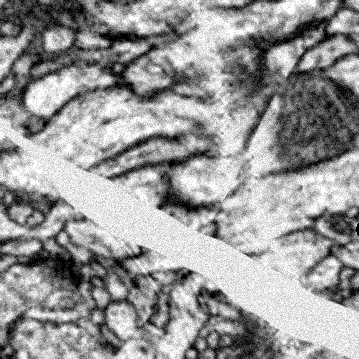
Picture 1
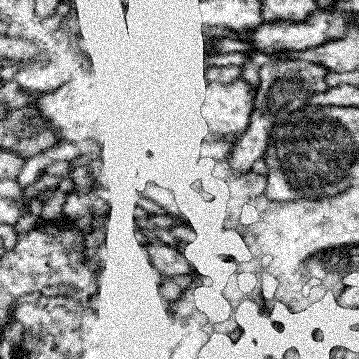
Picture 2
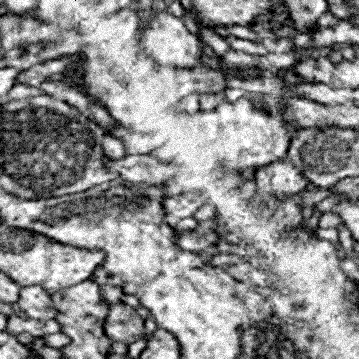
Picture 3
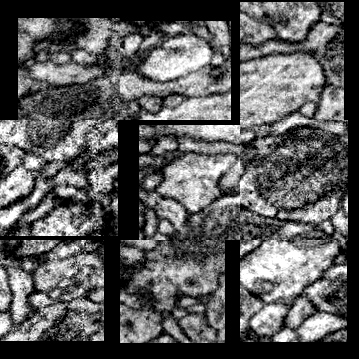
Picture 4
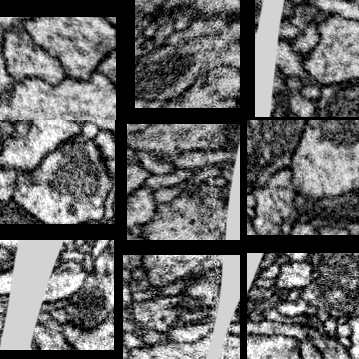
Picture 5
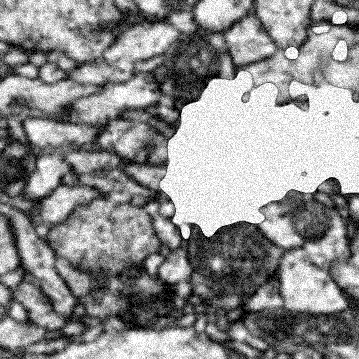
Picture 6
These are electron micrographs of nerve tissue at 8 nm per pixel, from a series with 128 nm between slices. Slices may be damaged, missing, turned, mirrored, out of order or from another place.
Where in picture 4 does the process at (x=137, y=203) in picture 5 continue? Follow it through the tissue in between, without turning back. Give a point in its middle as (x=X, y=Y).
(x=5, y=219)

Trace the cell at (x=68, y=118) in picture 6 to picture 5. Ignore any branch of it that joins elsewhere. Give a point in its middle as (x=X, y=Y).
(x=69, y=277)

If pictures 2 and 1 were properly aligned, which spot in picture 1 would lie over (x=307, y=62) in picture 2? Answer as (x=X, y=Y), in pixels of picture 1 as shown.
(x=290, y=47)

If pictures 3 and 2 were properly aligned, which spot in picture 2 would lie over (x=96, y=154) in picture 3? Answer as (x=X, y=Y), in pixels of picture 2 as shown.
(x=274, y=159)

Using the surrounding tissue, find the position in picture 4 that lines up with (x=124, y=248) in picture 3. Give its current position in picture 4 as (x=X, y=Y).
(x=198, y=258)

